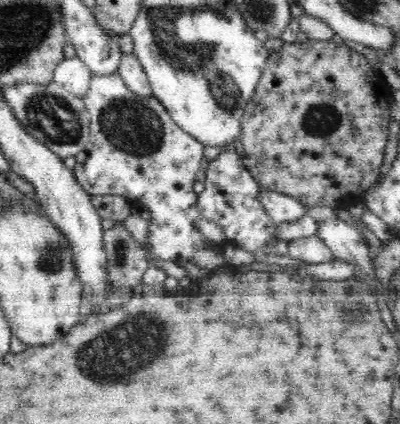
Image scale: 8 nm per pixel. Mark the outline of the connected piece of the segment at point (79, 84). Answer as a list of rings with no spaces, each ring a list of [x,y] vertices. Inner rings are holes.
[[[78,57],[64,58],[54,68],[53,76],[66,92],[83,98],[89,90],[92,72]]]

